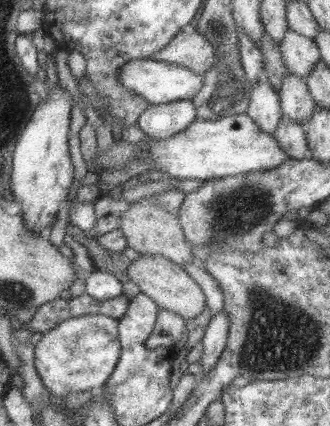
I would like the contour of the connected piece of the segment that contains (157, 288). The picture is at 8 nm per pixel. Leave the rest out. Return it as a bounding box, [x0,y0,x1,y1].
[128,253,207,318]

